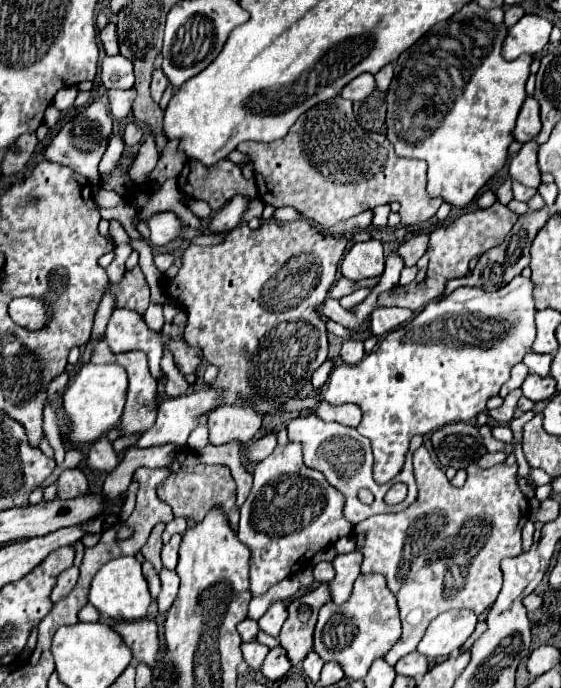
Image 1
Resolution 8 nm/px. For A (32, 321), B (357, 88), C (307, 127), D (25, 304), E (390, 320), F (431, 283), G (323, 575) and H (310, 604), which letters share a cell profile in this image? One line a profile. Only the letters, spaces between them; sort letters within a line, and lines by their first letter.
A D
B
C
E
F
G
H

